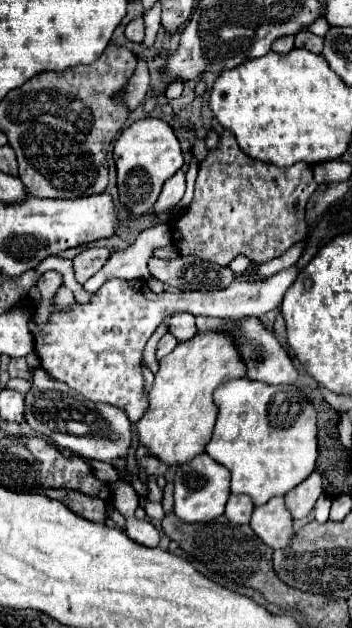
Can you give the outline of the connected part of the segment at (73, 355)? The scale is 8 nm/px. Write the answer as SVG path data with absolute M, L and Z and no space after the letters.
M293 264L287 270L277 272L265 282L235 280L229 288L217 292L163 292L155 294L145 280L107 280L87 304L75 304L71 310L57 310L51 302L51 316L47 324L39 326L35 318L29 318L29 328L35 340L35 352L45 372L59 382L65 382L75 392L81 392L87 400L109 402L125 408L131 422L139 422L149 408L145 394L145 380L141 374L141 356L145 342L165 316L175 312L191 312L193 316L215 318L245 318L261 316L269 310L277 310L287 288L295 282L299 268Z

